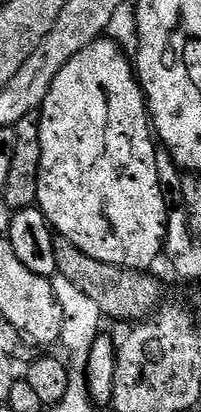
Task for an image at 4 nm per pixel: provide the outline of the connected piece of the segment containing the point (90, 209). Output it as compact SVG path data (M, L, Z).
M108 39L93 41L72 59L55 75L48 95L39 110L37 123L36 148L41 148L37 157L37 199L36 208L49 220L49 224L56 236L66 237L79 251L91 255L91 259L123 265L126 269L139 269L142 271L150 268L149 264L158 256L162 256L165 247L165 226L167 224L167 208L165 209L165 193L161 177L157 173L158 146L155 144L155 134L151 128L149 111L145 103L145 94L141 92L141 83L137 79L134 66L125 57L126 54L116 42Z

